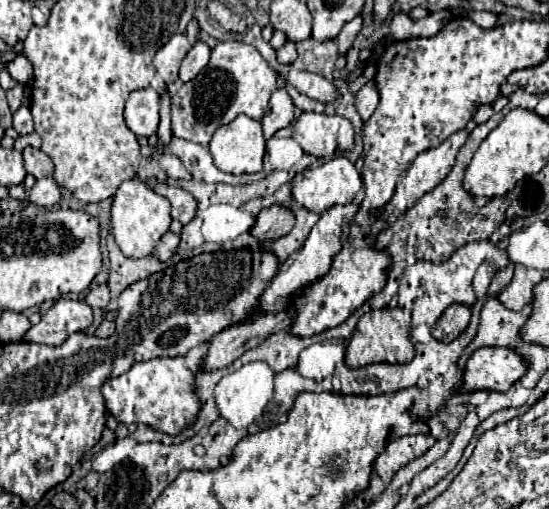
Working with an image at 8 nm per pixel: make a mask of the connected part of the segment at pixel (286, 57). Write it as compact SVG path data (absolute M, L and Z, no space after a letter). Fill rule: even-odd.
M286 41L280 49L278 49L278 59L282 61L282 63L294 63L296 61L296 47L294 47L294 43L292 41Z

